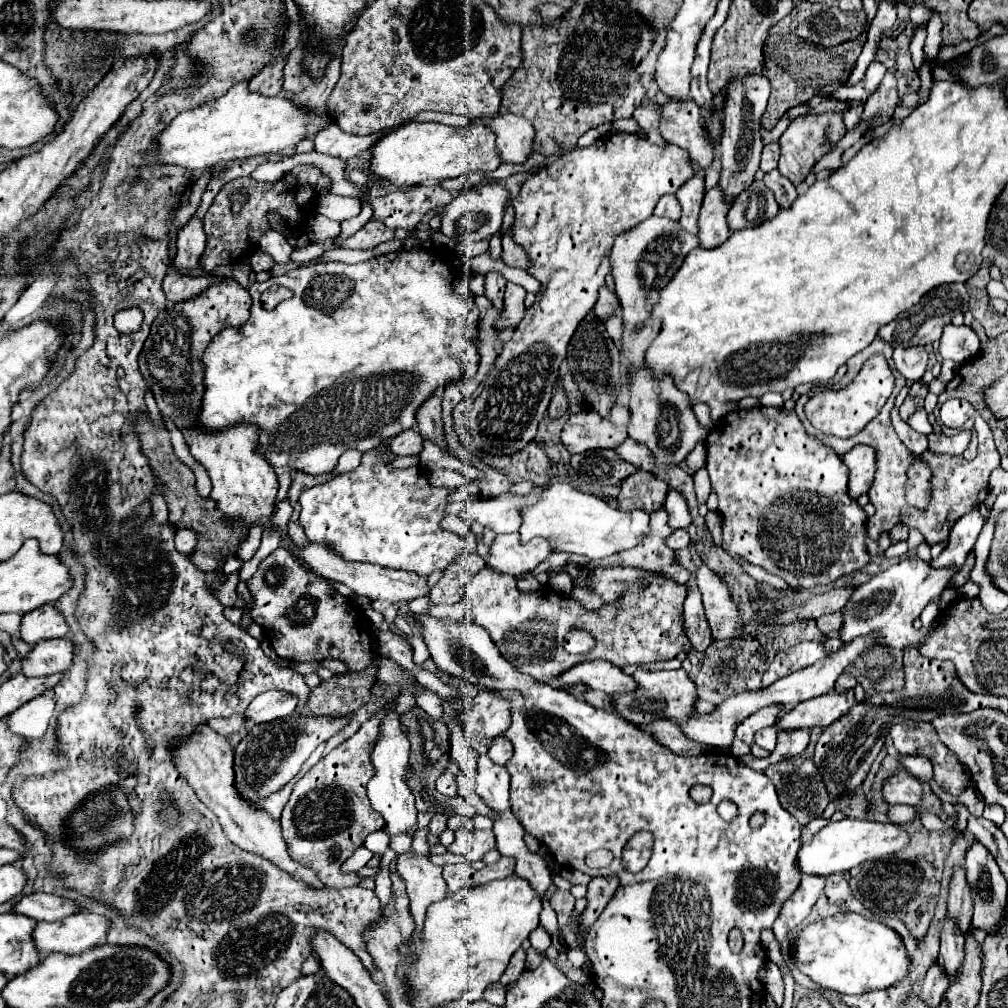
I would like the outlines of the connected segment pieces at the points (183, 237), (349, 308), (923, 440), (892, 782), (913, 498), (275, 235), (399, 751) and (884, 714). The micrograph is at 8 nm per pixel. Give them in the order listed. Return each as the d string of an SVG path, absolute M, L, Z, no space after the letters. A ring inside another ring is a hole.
M191 218L177 234L177 258L175 268L199 268L197 256L205 250L205 232L203 232L203 220Z
M417 250L417 252L391 252L367 262L357 262L357 264L345 264L345 262L325 262L325 264L315 264L307 268L297 268L291 270L285 276L279 278L269 278L267 282L253 282L249 288L249 294L253 298L251 304L251 316L249 320L239 326L239 328L223 328L217 336L213 336L211 344L207 346L203 354L203 364L205 364L205 374L203 374L203 384L205 384L205 394L201 398L201 412L197 416L197 426L209 432L219 432L237 424L255 424L259 428L259 442L257 442L257 454L261 454L273 468L287 466L291 470L299 470L305 474L325 474L331 472L337 466L339 456L345 450L359 450L367 452L375 448L381 438L393 438L403 430L413 428L415 422L415 412L417 404L429 396L429 392L437 390L439 386L445 386L449 382L461 380L461 378L471 378L477 372L479 364L479 352L477 352L477 324L479 324L479 310L475 306L475 298L469 292L467 284L457 284L457 262L453 260L453 254L443 250ZM281 284L287 286L295 292L293 298L279 302L273 310L263 310L259 296L265 288Z
M893 408L891 410L891 424L899 436L899 440L905 444L905 448L911 452L913 458L919 458L925 448L927 448L927 436L925 434L919 434L915 430L911 430L899 416L899 408Z
M897 772L883 786L883 796L891 806L893 804L917 804L921 800L921 786L911 774Z
M915 460L907 471L905 482L905 500L909 506L917 510L925 510L931 498L931 476L933 476L927 463Z
M265 230L265 234L259 238L259 248L263 252L269 252L277 264L289 264L289 254L293 252L293 248L289 246L289 242L279 234L279 232L271 232Z
M389 712L387 718L383 720L383 730L381 736L375 744L373 750L373 764L375 764L375 776L367 784L367 794L371 800L371 806L383 814L385 818L385 830L389 836L397 834L407 834L415 836L417 830L417 808L415 808L415 798L409 792L409 786L403 780L405 768L407 768L407 756L409 756L409 740L399 728L399 718L395 712Z
M925 634L917 644L909 644L905 648L905 686L899 692L875 692L861 704L855 704L845 716L841 716L841 720L823 730L815 748L815 764L821 770L831 796L853 792L861 786L893 724L905 722L907 718L929 722L939 714L963 714L993 704L993 696L977 696L969 692L957 678L953 664L921 656L919 648L927 638L929 634Z

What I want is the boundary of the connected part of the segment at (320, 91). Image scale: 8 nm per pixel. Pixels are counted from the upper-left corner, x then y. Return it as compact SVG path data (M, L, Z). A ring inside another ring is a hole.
M301 42L287 58L283 90L293 94L293 96L289 96L289 100L295 106L311 110L317 116L327 116L329 114L327 98L329 98L335 82L339 80L341 60L337 60L337 64L329 66L329 72L325 72L325 80L317 80L317 84L313 84L313 80L305 80L305 76L301 76L301 64L297 64L297 56L301 56Z

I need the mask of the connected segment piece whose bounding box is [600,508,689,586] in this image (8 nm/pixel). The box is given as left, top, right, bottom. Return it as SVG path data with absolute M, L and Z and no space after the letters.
M661 508L651 514L651 528L649 536L643 538L635 548L625 550L615 554L613 558L604 558L600 566L607 568L609 566L637 566L661 576L669 576L671 580L687 586L689 584L689 570L685 570L675 558L677 550L669 550L665 538L673 530L667 526L667 512Z

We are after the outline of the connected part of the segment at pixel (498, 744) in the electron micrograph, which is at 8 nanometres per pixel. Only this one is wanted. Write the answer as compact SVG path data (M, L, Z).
M499 736L499 738L493 740L493 744L489 746L487 756L493 760L493 764L505 766L505 764L509 762L509 758L511 758L511 750L513 750L513 746L511 746L503 736Z

